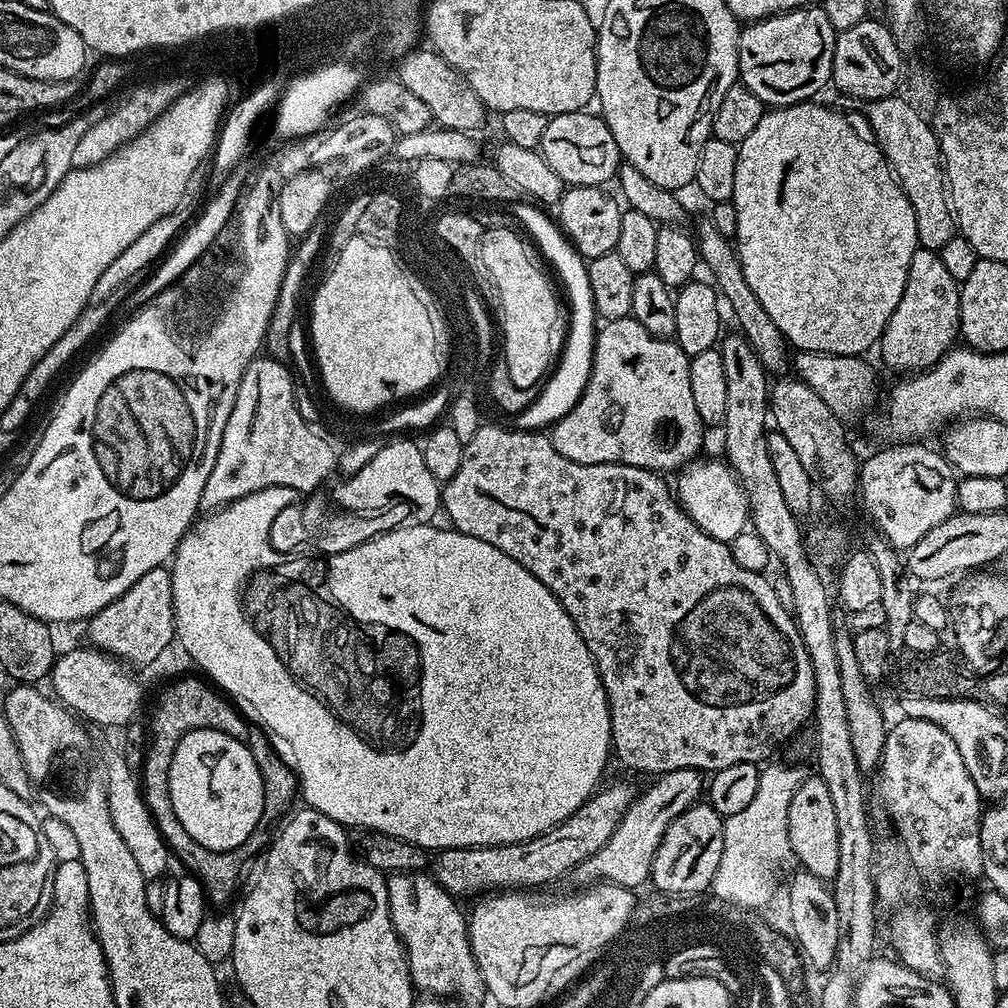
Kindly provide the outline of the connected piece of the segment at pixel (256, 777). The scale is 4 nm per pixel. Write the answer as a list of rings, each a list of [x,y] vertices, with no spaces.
[[[192,729],[178,742],[168,767],[170,806],[182,822],[182,830],[202,846],[215,852],[229,852],[242,846],[254,834],[258,818],[262,818],[262,774],[258,774],[258,762],[250,754],[247,743],[236,740],[230,734],[212,729]]]

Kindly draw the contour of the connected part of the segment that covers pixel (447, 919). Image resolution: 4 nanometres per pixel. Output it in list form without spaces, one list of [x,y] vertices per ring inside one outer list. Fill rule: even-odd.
[[[393,872],[387,877],[390,918],[404,943],[412,983],[424,994],[457,996],[468,1004],[476,1004],[485,999],[486,989],[468,941],[469,917],[460,913],[457,897],[450,895],[431,875],[424,875],[428,874]]]

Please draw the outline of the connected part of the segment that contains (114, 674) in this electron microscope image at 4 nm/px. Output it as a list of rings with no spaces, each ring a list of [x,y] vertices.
[[[83,647],[72,648],[69,652],[61,651],[57,655],[50,673],[53,688],[51,691],[55,699],[65,708],[79,714],[85,721],[93,720],[94,723],[100,724],[101,729],[127,726],[137,719],[136,711],[139,710],[140,699],[144,696],[139,682],[132,677],[133,669],[125,661],[118,660],[107,652],[101,652],[98,648]]]

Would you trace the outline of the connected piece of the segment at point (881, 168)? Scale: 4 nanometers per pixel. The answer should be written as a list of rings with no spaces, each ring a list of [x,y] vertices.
[[[820,102],[791,104],[785,108],[772,108],[765,111],[764,117],[754,126],[751,134],[740,143],[736,150],[734,166],[734,194],[730,203],[738,216],[738,228],[734,237],[736,253],[742,262],[742,274],[746,274],[746,282],[750,282],[750,290],[754,290],[758,302],[762,302],[762,310],[774,318],[774,326],[782,330],[785,340],[793,349],[802,352],[824,352],[826,355],[848,355],[863,357],[880,342],[880,336],[886,330],[886,322],[890,322],[890,314],[898,306],[902,298],[902,290],[906,286],[906,278],[910,270],[910,258],[914,258],[916,249],[916,223],[914,210],[900,189],[887,158],[871,139],[863,140],[848,125],[844,116],[839,116],[832,108]]]

